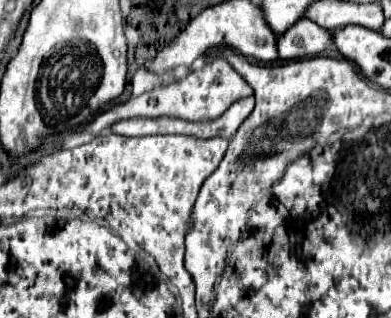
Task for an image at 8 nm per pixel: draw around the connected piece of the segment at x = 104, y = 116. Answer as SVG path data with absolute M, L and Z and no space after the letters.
M219 58L219 60L207 64L205 68L191 72L173 84L153 88L151 92L145 92L125 104L117 104L117 106L97 114L95 120L89 124L89 132L99 134L101 130L109 128L111 124L115 124L119 120L135 118L135 116L177 116L177 118L185 118L185 120L211 120L211 118L221 116L235 100L251 96L251 94L253 94L253 88L243 80L243 76L237 74L227 60Z

